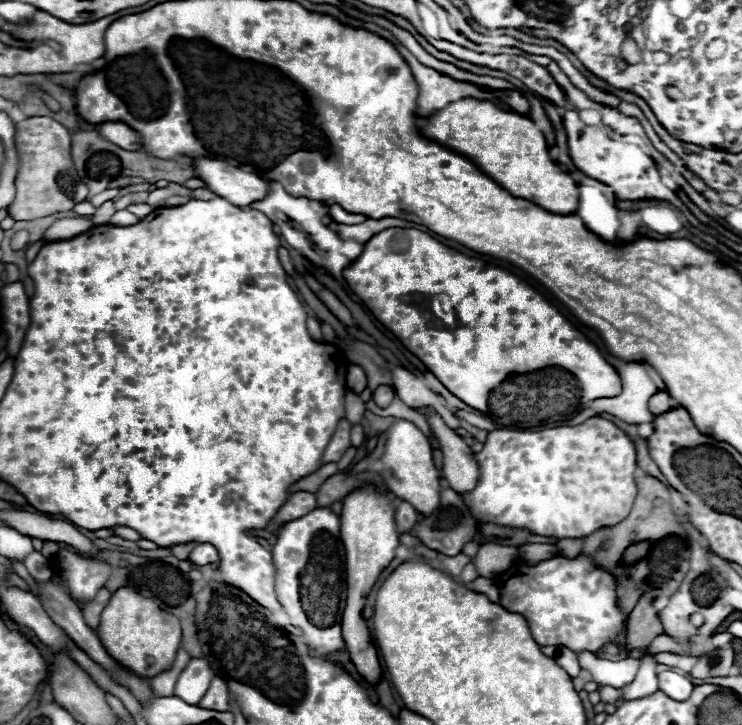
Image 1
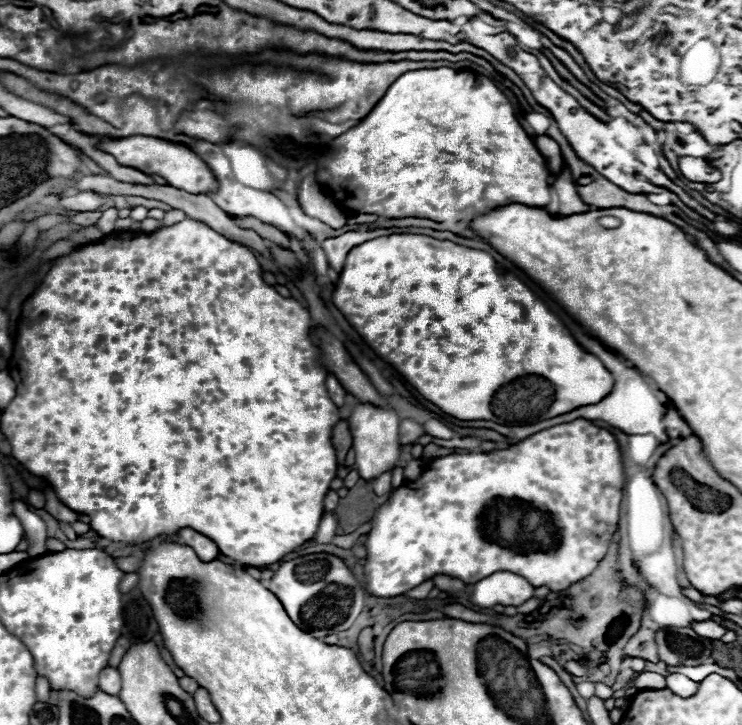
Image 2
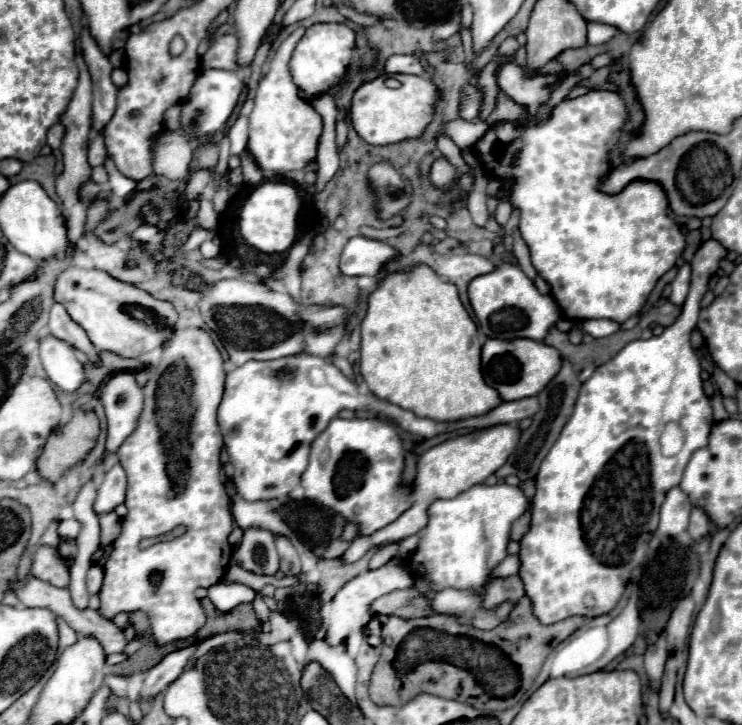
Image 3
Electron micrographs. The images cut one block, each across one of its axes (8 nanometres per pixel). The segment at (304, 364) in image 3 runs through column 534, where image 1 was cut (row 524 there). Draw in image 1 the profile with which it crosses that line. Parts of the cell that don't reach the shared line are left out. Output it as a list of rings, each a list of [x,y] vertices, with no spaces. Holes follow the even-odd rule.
[[[400,500],[400,504],[396,506],[396,524],[402,532],[410,530],[418,520],[418,512],[412,508],[412,504],[408,504],[406,500]]]

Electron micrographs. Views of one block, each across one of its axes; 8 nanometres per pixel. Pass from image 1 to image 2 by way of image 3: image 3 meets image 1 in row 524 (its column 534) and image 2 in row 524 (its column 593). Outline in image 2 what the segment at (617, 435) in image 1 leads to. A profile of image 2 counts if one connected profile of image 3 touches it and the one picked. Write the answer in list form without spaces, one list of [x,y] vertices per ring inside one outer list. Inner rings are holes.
[[[576,418],[572,422],[546,428],[542,432],[532,434],[530,438],[524,438],[524,440],[512,444],[506,450],[478,452],[478,454],[450,454],[450,456],[434,458],[424,468],[424,472],[418,480],[404,482],[394,492],[394,496],[386,504],[382,504],[382,508],[374,514],[374,526],[368,532],[368,542],[366,542],[366,548],[368,548],[368,558],[366,558],[368,562],[364,566],[364,572],[368,574],[366,590],[374,592],[376,596],[388,598],[388,596],[404,594],[436,574],[460,578],[462,582],[478,582],[490,574],[502,572],[502,570],[524,576],[534,588],[548,586],[552,592],[566,590],[570,584],[586,578],[598,566],[598,562],[604,558],[608,544],[612,542],[616,530],[618,530],[618,512],[620,512],[624,482],[626,482],[626,474],[624,474],[624,466],[622,466],[622,454],[620,454],[618,440],[614,438],[614,434],[610,434],[604,428],[594,426],[586,418]]]

